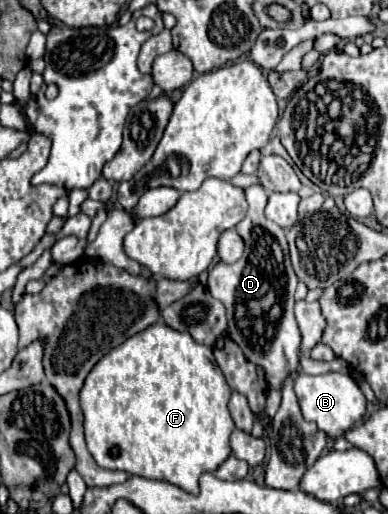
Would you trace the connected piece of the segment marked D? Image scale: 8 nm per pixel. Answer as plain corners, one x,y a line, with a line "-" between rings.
246,188
248,214
236,226
236,232
246,242
244,256
234,264
218,262
208,276
210,294
226,306
228,314
228,334
242,348
244,356
260,364
266,370
266,380
270,388
282,388
288,374
298,370
300,360
300,330
294,318
294,292
298,278
290,264
286,230
266,220
266,192
264,188

